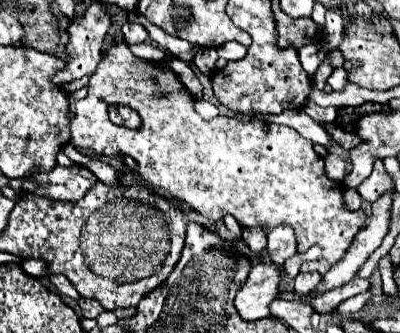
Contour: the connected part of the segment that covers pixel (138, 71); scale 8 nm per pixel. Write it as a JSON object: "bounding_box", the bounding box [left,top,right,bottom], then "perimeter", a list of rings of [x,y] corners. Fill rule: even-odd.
{"bounding_box":[71,43,367,275],"perimeter":[[[111,43],[107,55],[101,59],[97,71],[89,77],[89,93],[85,99],[77,101],[73,121],[71,121],[71,145],[77,149],[89,149],[95,155],[105,157],[125,157],[131,155],[139,167],[139,179],[171,197],[183,201],[195,213],[217,223],[223,221],[223,213],[229,213],[237,219],[241,227],[263,227],[265,233],[271,233],[279,225],[289,225],[295,231],[297,253],[305,253],[311,245],[321,245],[323,255],[319,261],[303,261],[301,271],[317,271],[325,275],[349,249],[353,237],[367,221],[363,209],[351,211],[343,201],[343,183],[333,181],[325,173],[323,157],[313,151],[313,143],[303,139],[295,129],[287,125],[265,123],[257,117],[251,121],[237,121],[233,117],[215,117],[205,121],[195,111],[195,97],[183,85],[181,77],[167,67],[165,63],[147,63],[135,57],[127,43]],[[111,103],[129,105],[141,117],[141,127],[129,129],[115,125],[109,119]]]}

